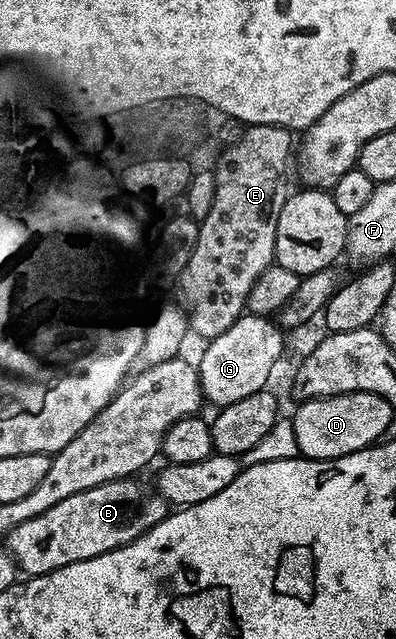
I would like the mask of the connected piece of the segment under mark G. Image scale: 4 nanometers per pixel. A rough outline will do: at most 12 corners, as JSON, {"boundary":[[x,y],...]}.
{"boundary":[[245,313],[198,361],[213,407],[269,385],[284,350],[271,317]]}

